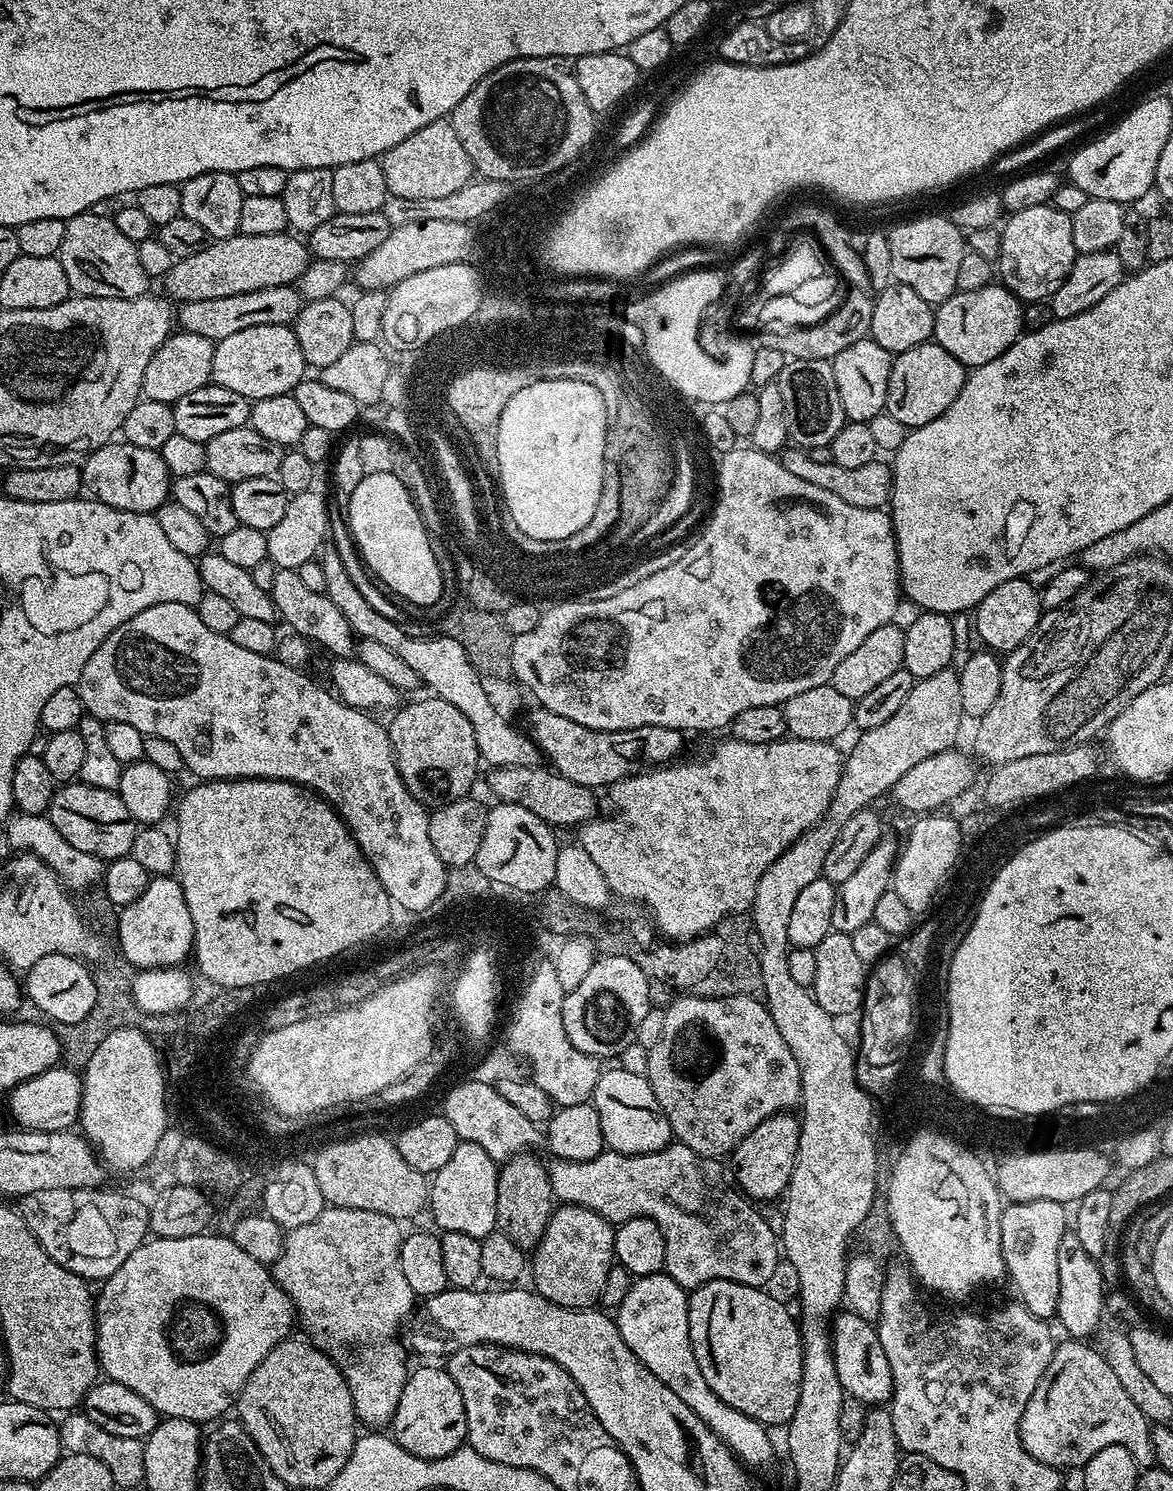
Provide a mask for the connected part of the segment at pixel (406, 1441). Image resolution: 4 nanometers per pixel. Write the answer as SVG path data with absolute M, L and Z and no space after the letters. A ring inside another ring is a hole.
M420 1368L409 1375L402 1398L398 1398L390 1435L402 1450L427 1460L437 1460L462 1447L468 1438L466 1406L462 1406L462 1394L458 1394L458 1386L454 1386L454 1378L450 1378L447 1370Z

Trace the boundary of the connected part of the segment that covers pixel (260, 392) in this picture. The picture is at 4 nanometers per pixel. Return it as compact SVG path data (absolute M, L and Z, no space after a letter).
M287 324L250 326L250 330L238 330L238 334L217 340L215 345L211 383L226 386L226 390L234 390L250 402L289 395L305 379L302 346L298 346L295 331Z

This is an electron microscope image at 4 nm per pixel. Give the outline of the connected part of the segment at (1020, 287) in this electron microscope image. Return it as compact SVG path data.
M1046 203L1030 206L1030 210L1013 212L1007 219L1003 221L1000 234L999 283L1009 288L1021 302L1047 301L1058 290L1058 286L1062 286L1078 255L1074 246L1071 215Z

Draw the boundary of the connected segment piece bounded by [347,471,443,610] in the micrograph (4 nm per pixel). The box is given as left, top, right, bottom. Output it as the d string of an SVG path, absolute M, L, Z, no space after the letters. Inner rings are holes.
M393 471L386 474L370 474L370 478L362 478L358 486L347 497L348 524L352 527L352 536L368 563L368 568L389 588L397 592L404 600L412 604L421 604L424 610L431 609L443 594L443 582L436 576L436 564L431 564L428 543L422 539L424 522L418 518L416 501L412 493Z

